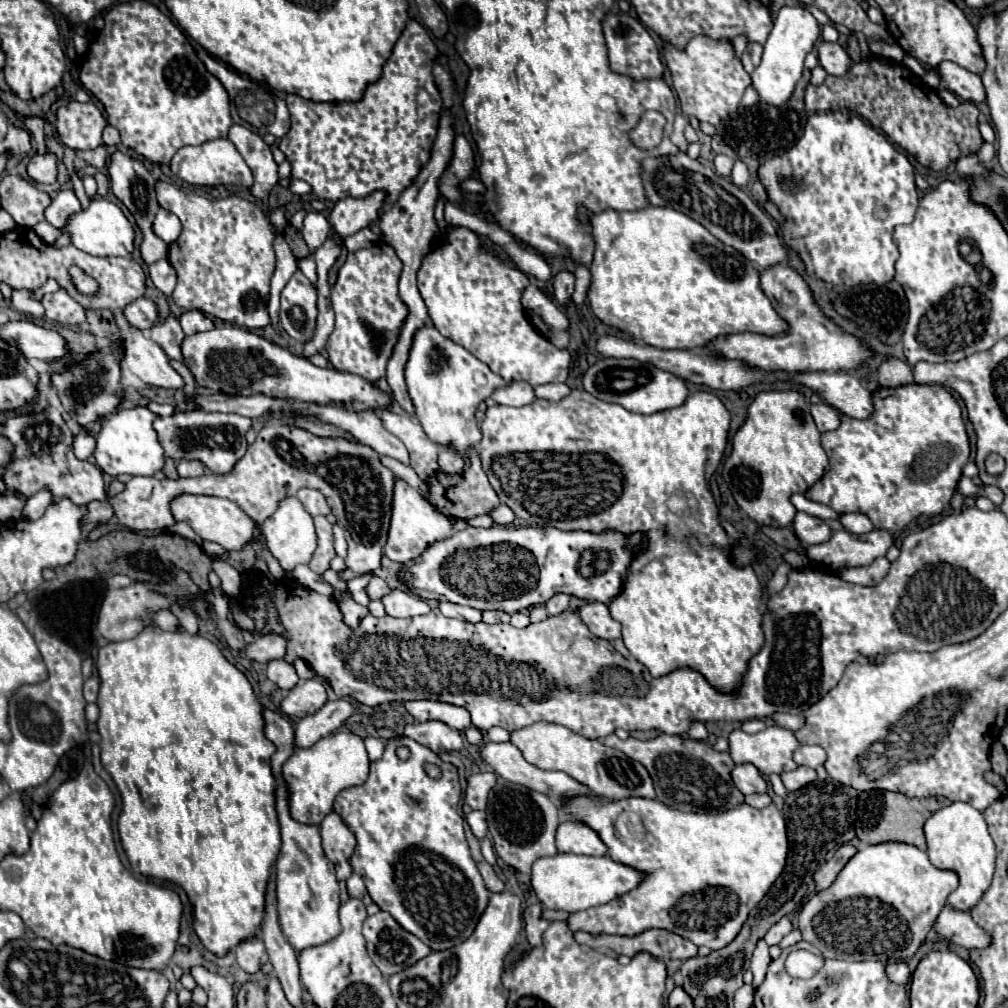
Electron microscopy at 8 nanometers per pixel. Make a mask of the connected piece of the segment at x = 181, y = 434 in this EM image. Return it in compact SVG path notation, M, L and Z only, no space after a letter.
M176 408L172 416L158 416L154 420L154 430L158 434L160 446L164 448L164 458L180 460L200 460L214 474L226 474L246 452L246 430L252 426L252 420L240 414L208 414L202 410L184 410Z

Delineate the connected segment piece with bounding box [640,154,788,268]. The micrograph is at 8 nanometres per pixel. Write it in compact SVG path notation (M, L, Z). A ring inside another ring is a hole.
M648 156L642 160L642 184L646 200L652 206L668 206L686 216L700 222L708 232L712 232L720 242L726 246L736 248L744 258L752 260L754 264L768 268L778 262L788 260L788 252L782 246L782 240L768 218L768 214L736 184L728 178L714 172L714 168L700 164L698 160L690 160L692 164L684 164L686 156L662 156L654 158Z

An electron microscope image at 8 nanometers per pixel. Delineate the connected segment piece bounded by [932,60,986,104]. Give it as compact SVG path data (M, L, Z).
M942 60L932 70L940 76L944 88L952 90L960 100L968 100L974 104L984 102L986 94L984 94L984 86L982 86L982 80L978 74L968 72L968 70L960 68L954 62L948 62L948 60Z

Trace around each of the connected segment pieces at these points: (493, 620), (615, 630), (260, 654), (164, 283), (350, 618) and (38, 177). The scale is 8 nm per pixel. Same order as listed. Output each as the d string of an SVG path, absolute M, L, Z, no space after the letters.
M486 610L482 614L482 620L486 624L500 624L500 622L510 622L510 616L506 612L498 612L498 610Z
M586 602L578 608L578 614L584 620L584 624L588 626L588 630L598 638L614 642L616 638L622 636L620 622L616 622L610 616L608 606L604 602Z
M266 634L258 638L256 642L248 644L244 650L244 656L256 662L270 662L276 658L286 656L286 640L278 634Z
M158 260L158 264L152 264L148 270L154 286L166 296L170 296L176 286L176 270L172 268L172 264L168 260Z
M350 598L340 600L340 602L338 602L338 608L340 608L340 612L342 612L342 616L344 616L344 624L348 624L348 628L358 628L360 620L368 614L368 608L356 604L356 602L350 600Z
M50 152L46 156L34 154L28 164L28 176L38 184L54 184L56 182L56 156Z

